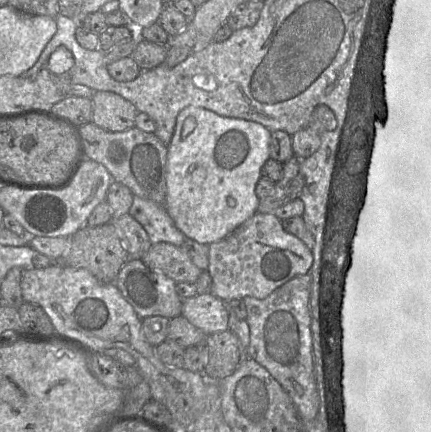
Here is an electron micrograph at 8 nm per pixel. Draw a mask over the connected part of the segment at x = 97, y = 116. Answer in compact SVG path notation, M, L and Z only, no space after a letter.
M97 91L91 101L91 122L96 126L110 132L123 132L135 127L138 111L122 96L110 91Z

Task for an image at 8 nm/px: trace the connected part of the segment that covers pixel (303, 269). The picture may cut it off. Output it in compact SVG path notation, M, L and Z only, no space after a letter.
M256 212L227 237L209 245L211 293L224 302L245 297L264 299L293 277L308 272L312 262L311 249L285 231L281 219L274 213Z

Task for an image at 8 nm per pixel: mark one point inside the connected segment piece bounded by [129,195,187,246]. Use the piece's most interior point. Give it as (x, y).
(160, 228)

